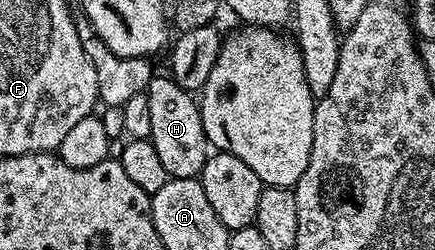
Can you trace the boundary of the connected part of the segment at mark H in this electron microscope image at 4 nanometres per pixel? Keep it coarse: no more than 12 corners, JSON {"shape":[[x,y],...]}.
{"shape":[[156,74],[145,92],[150,141],[170,178],[209,154],[199,104]]}

